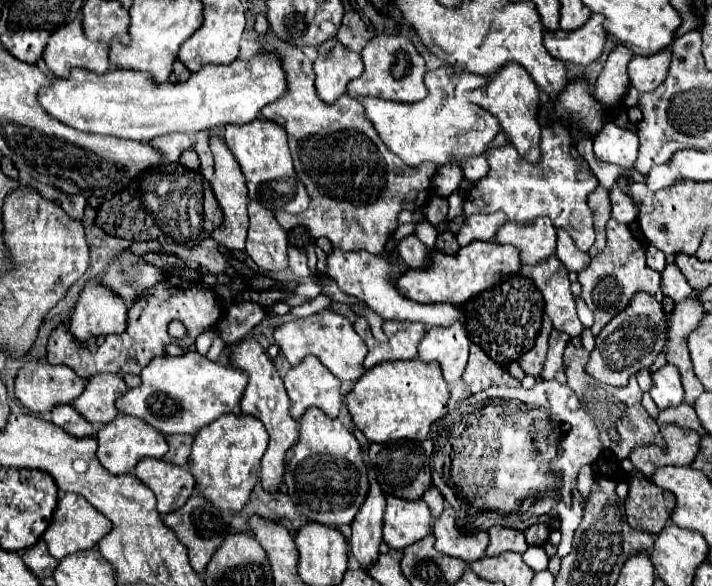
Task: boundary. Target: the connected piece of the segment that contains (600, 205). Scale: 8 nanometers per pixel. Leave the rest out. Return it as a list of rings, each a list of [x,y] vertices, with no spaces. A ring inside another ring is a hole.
[[[598,186],[590,196],[588,196],[588,204],[594,212],[594,230],[596,230],[596,242],[594,246],[588,250],[590,256],[596,256],[598,252],[602,252],[604,244],[606,244],[606,234],[604,234],[604,226],[610,220],[610,190],[604,186]]]

